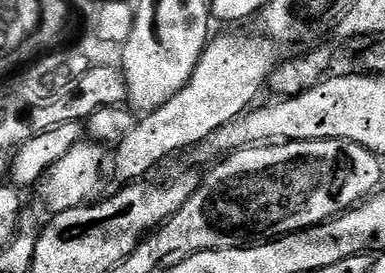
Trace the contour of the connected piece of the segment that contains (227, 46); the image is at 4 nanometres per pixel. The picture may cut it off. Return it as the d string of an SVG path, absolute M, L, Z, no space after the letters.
M226 33L223 37L216 38L215 36L207 40L206 50L200 55L196 63L196 71L190 76L189 83L179 93L172 95L168 103L164 103L152 113L139 116L135 126L117 143L114 149L116 150L114 173L119 177L119 182L134 183L145 178L142 176L152 172L165 157L170 157L173 153L180 152L181 149L188 149L192 145L199 146L220 127L242 116L259 100L257 99L258 92L264 89L270 72L275 65L279 64L280 56L278 57L279 46L275 42L265 36L257 36L249 37L246 33Z

